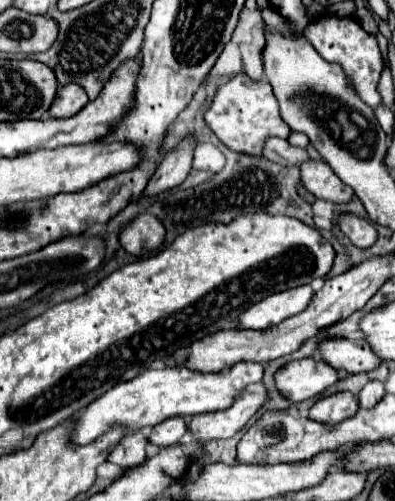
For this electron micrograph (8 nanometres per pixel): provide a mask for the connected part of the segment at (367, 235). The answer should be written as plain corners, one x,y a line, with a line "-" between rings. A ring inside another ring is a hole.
341,215
339,227
349,237
349,241
361,249
371,247
377,239
377,231
375,231
373,223
359,219
359,217
353,217
353,215

